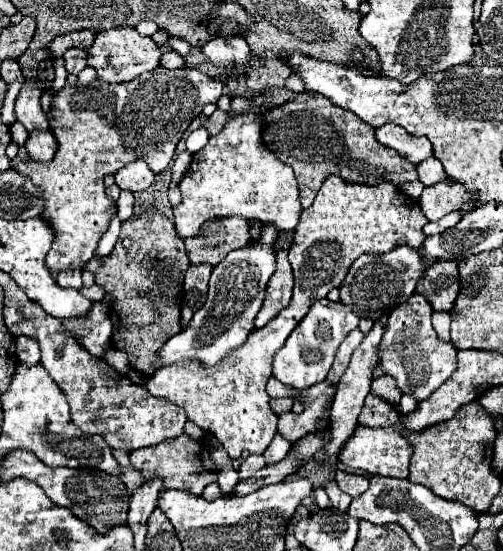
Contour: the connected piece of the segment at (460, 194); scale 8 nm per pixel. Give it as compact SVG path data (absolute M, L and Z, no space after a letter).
M444 180L442 184L424 188L420 196L420 208L428 220L440 220L444 214L452 210L468 210L476 206L474 196L466 192L466 188L458 180Z

